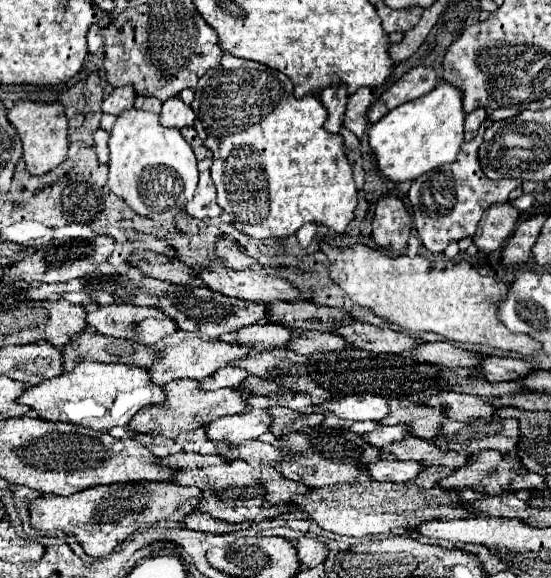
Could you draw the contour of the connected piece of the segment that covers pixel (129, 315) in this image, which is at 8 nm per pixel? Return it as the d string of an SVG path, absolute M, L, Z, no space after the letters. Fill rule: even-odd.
M112 304L96 308L86 316L86 324L96 332L112 338L134 340L144 346L154 346L162 338L176 332L174 320L156 308L142 308L132 304Z

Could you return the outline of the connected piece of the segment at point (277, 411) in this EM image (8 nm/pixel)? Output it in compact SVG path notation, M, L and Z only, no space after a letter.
M270 406L266 408L266 412L272 418L270 424L270 432L274 436L288 436L292 432L304 432L308 428L314 428L322 422L322 414L310 414L310 416L302 416L290 408L284 406Z

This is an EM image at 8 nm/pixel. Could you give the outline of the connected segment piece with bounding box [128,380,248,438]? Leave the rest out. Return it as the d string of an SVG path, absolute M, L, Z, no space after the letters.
M178 380L178 382L168 382L162 386L166 400L162 404L152 404L148 408L142 408L132 420L128 422L130 430L138 434L152 434L152 436L164 436L164 438L178 438L184 432L208 426L220 416L230 416L230 414L240 414L246 410L246 398L248 394L236 390L236 388L222 388L222 390L212 390L212 392L202 392L198 388L198 382L194 380Z

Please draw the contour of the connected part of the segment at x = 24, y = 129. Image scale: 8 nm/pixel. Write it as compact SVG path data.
M18 102L14 108L8 112L10 124L16 128L22 144L24 144L24 162L26 170L32 176L42 176L48 174L52 168L62 164L66 160L68 152L68 140L66 140L66 128L68 128L68 118L64 114L62 104L38 104L38 102Z

